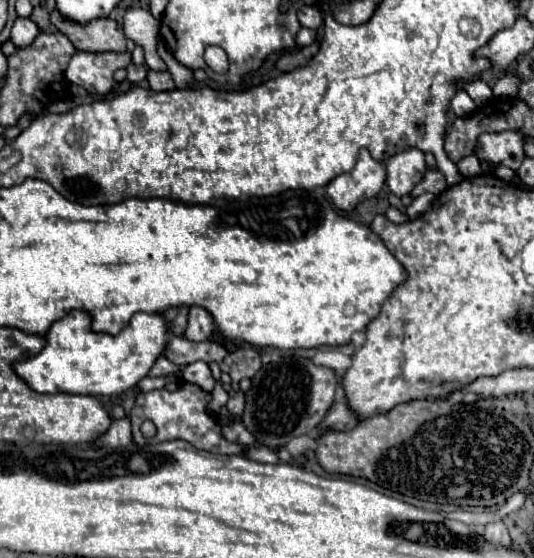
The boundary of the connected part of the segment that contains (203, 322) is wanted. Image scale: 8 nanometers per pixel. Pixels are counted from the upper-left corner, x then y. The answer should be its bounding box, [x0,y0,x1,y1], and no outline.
[185,306,215,342]

